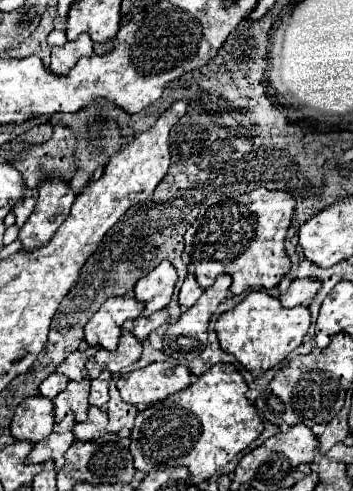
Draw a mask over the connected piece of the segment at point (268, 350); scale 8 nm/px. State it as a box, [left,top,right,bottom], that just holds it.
[215,290,311,376]

